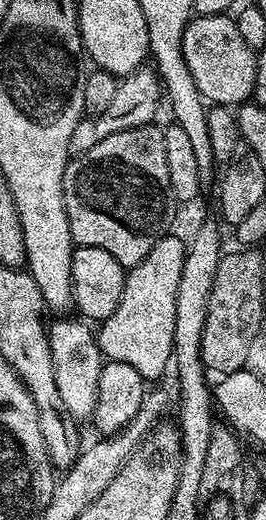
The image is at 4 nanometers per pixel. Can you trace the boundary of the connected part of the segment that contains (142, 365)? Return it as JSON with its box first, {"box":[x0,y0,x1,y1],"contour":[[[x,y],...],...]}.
{"box":[98,232,186,380],"contour":[[[169,232],[150,248],[146,260],[127,271],[124,279],[124,291],[118,308],[109,318],[105,318],[98,326],[98,341],[101,355],[107,361],[131,364],[146,380],[160,378],[164,369],[169,369],[173,361],[172,345],[174,344],[174,308],[178,300],[178,280],[182,277],[182,264],[186,249],[185,239],[175,238],[175,233]]]}

